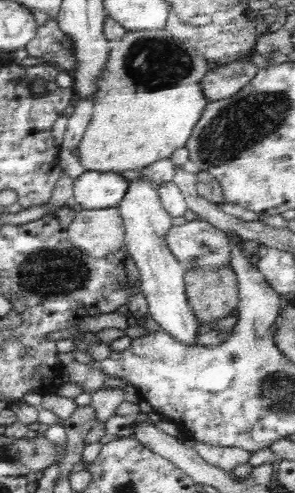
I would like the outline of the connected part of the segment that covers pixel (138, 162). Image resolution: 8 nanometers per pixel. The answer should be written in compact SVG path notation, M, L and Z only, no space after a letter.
M166 28L128 31L123 39L115 41L107 69L101 73L92 119L80 146L79 161L84 169L120 174L128 170L141 170L155 161L169 159L179 149L186 148L193 129L200 123L210 102L201 86L201 79L209 71L207 62L199 50L179 41Z

